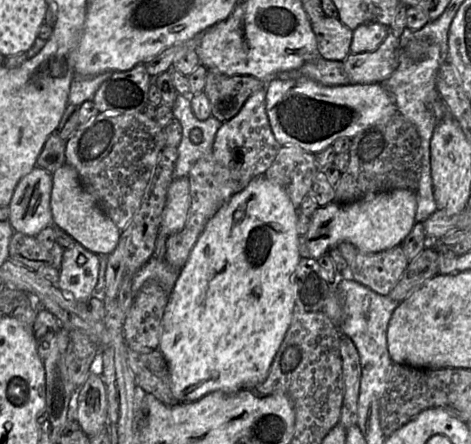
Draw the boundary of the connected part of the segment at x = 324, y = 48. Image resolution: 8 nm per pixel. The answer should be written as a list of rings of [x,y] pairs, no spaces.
[[[325,17],[312,24],[318,54],[327,60],[344,61],[350,54],[353,31],[338,18]]]

